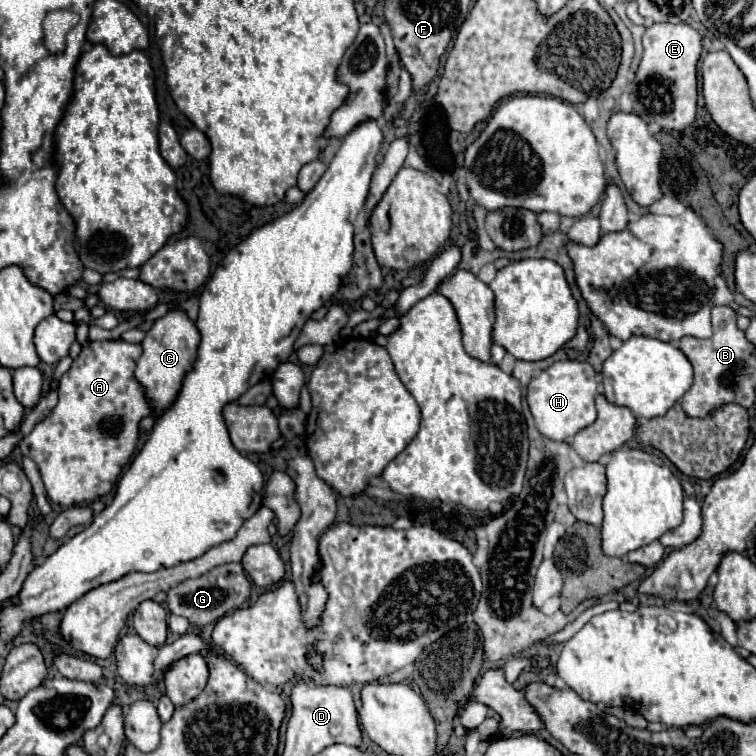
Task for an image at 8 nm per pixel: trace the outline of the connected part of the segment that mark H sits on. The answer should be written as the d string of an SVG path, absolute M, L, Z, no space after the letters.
M560 360L546 368L540 376L536 376L528 384L526 398L540 434L544 434L546 438L568 440L568 436L574 436L584 426L590 426L596 420L596 388L596 372L588 362Z

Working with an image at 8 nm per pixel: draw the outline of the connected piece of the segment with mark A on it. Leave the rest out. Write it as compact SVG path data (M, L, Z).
M124 340L90 342L90 346L82 348L80 356L62 376L58 388L58 404L52 414L48 414L44 422L36 424L34 430L20 442L22 454L30 456L38 464L46 492L52 502L70 508L88 504L100 496L110 494L118 482L118 476L132 460L140 438L138 422L152 412L142 392L142 386L134 378L136 360L140 358L140 354L140 344L130 344Z

